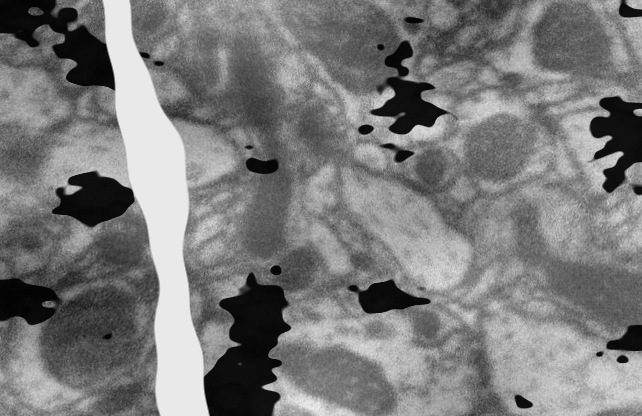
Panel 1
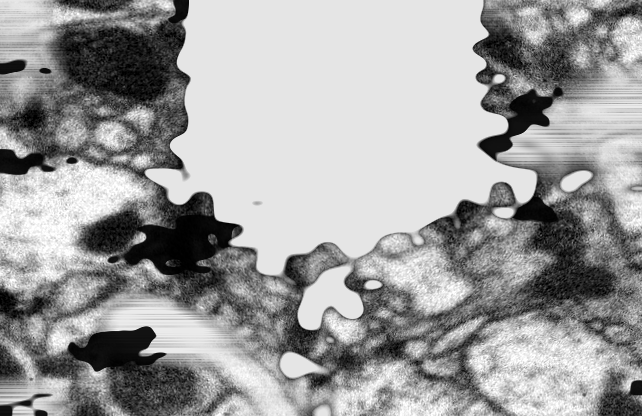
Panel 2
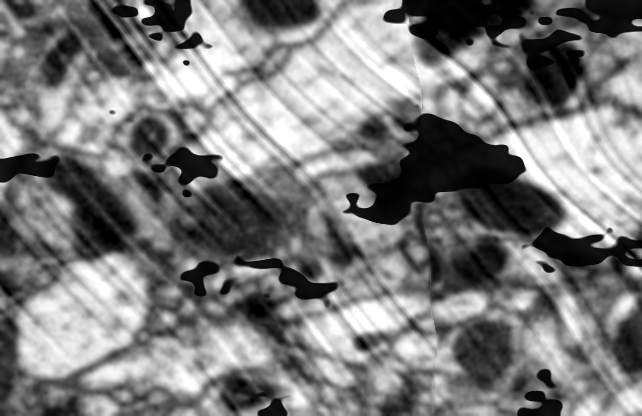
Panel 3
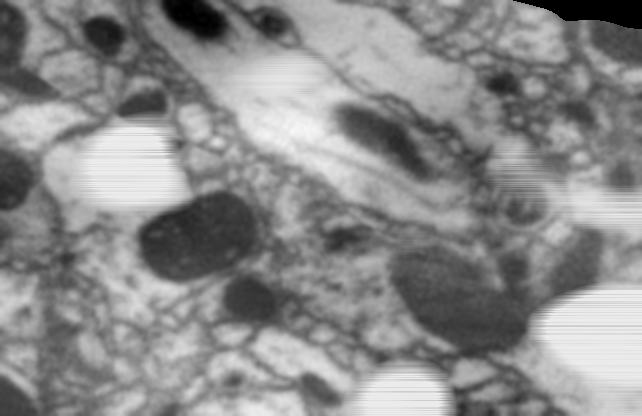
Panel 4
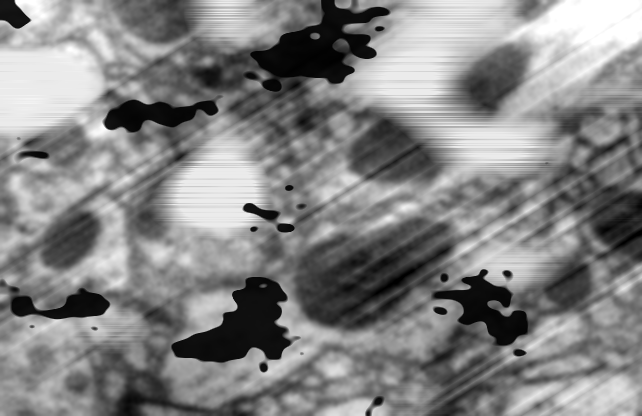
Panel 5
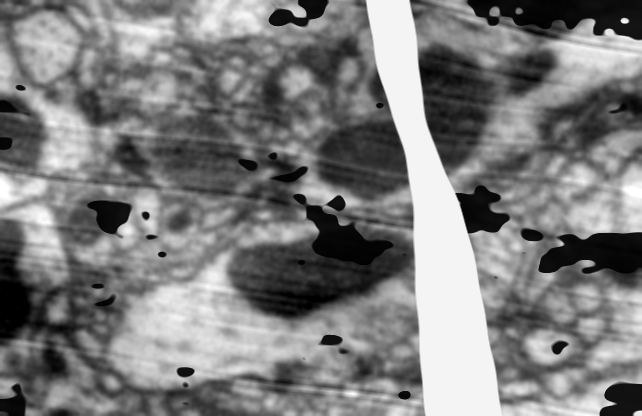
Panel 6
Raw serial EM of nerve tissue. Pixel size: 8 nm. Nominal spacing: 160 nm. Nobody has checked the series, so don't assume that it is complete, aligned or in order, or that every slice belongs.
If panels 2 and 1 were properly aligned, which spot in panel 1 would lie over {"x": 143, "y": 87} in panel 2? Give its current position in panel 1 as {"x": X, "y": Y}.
{"x": 166, "y": 32}

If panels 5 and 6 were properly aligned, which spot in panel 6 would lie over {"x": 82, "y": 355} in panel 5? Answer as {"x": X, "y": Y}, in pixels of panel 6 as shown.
{"x": 21, "y": 334}

